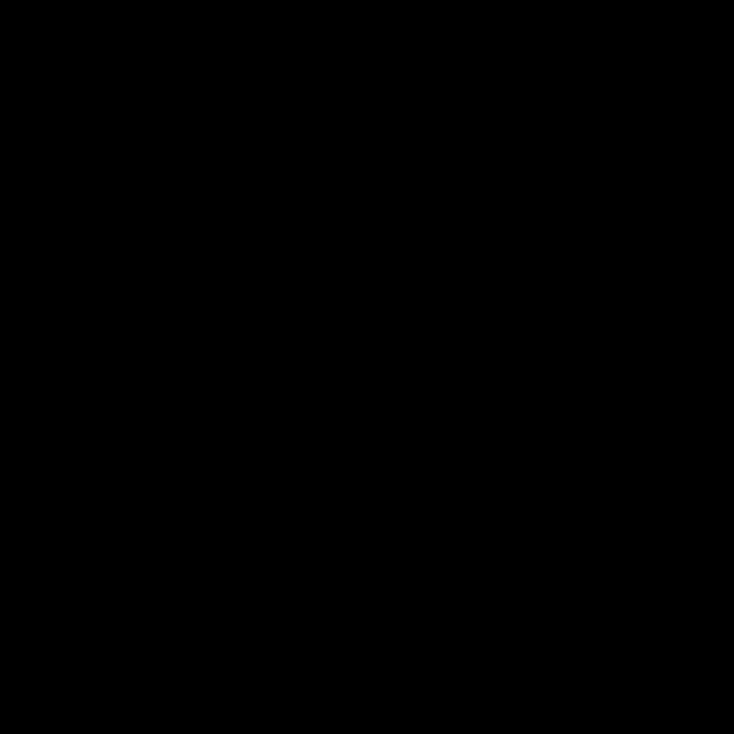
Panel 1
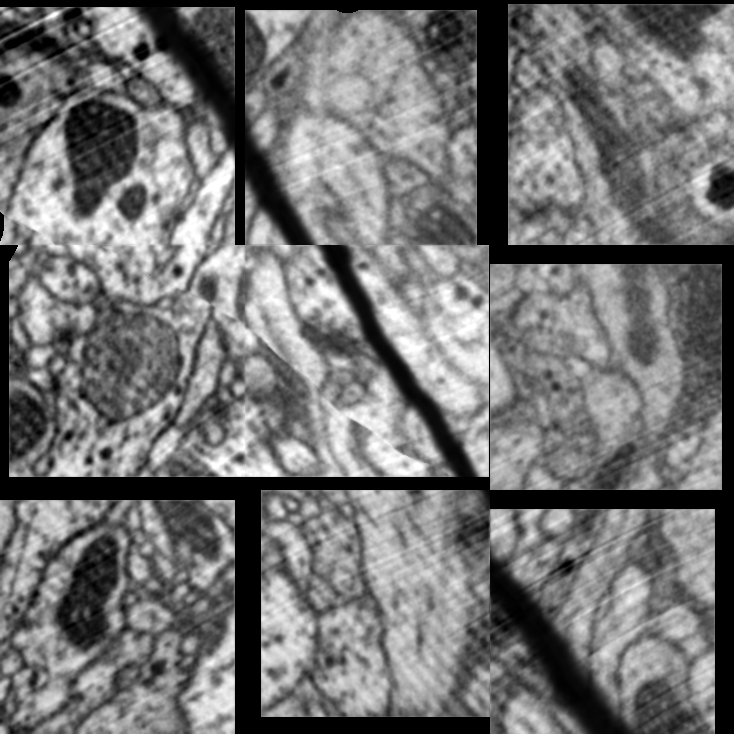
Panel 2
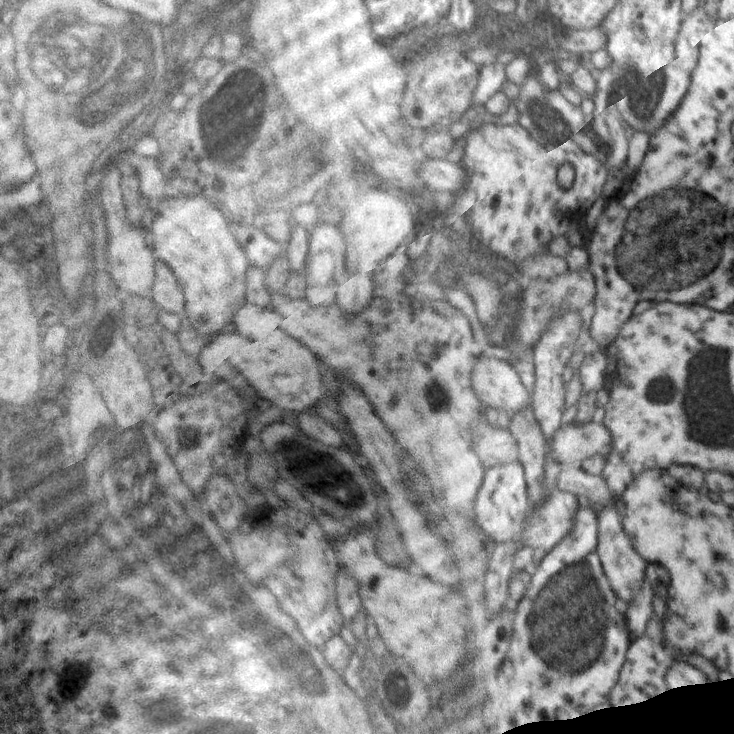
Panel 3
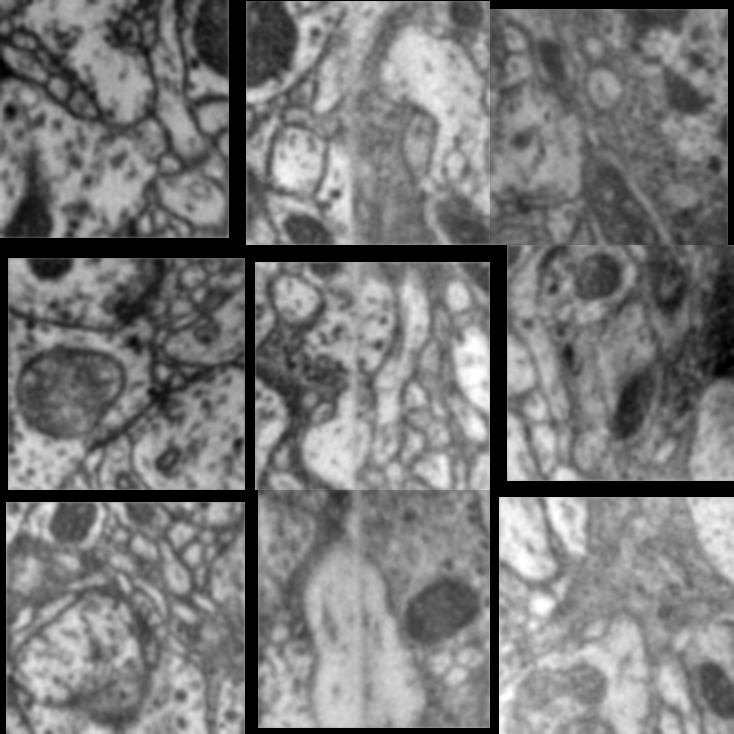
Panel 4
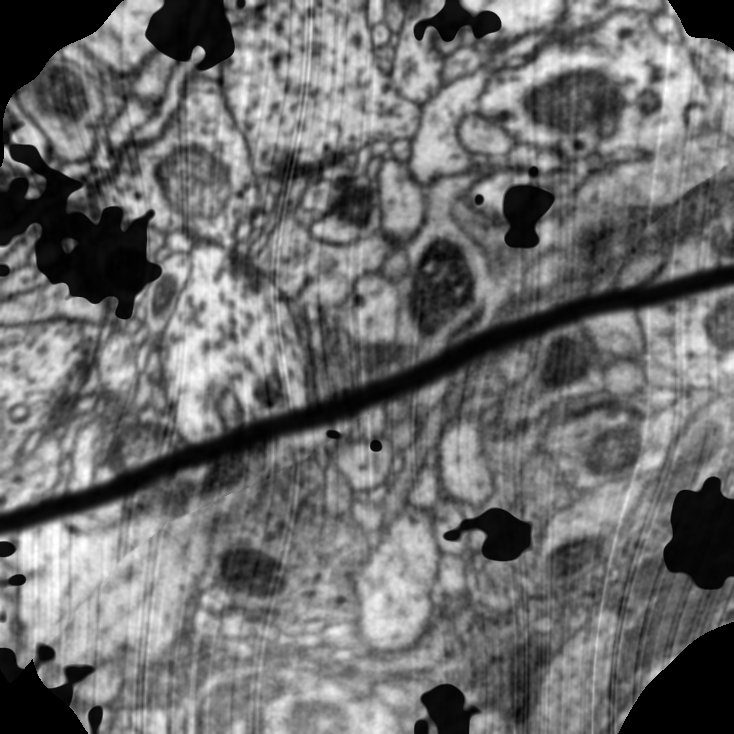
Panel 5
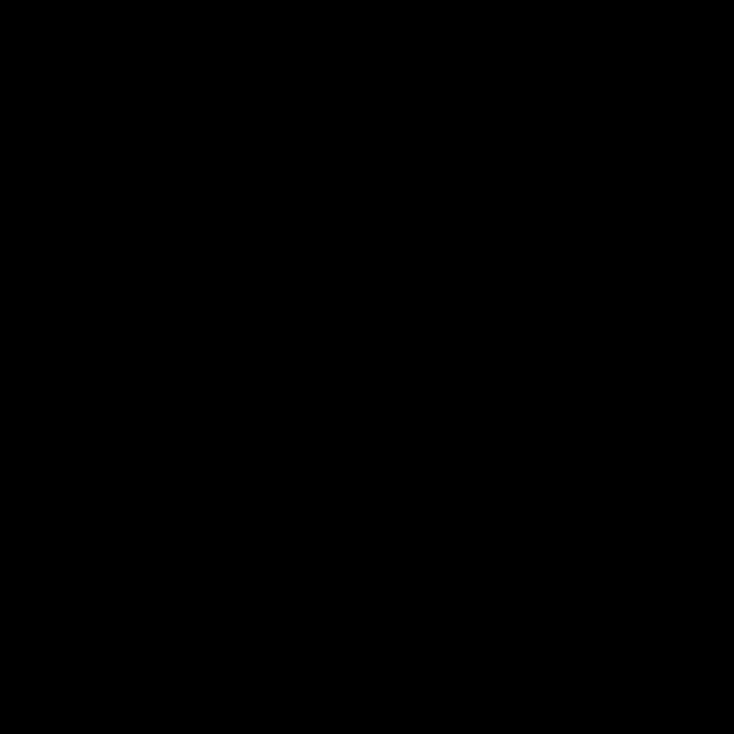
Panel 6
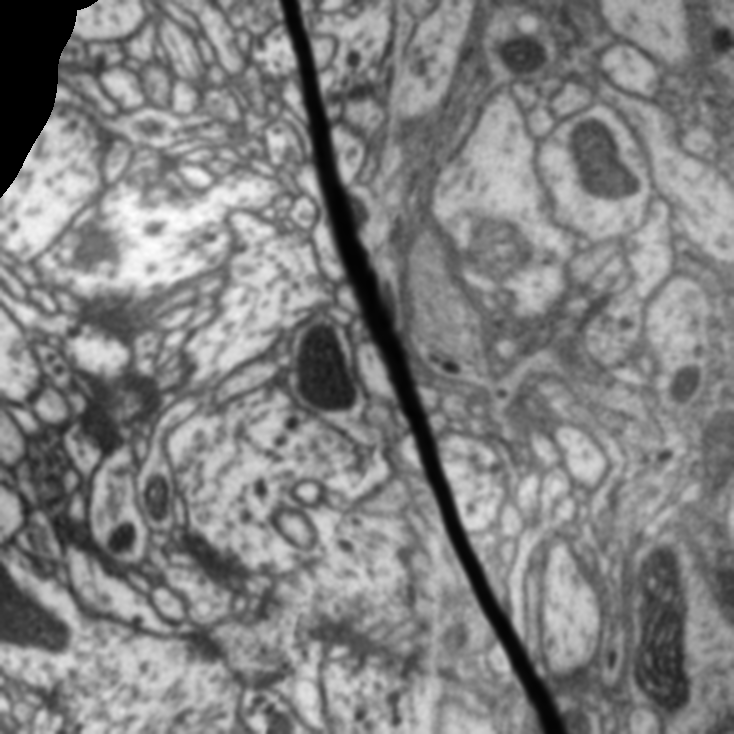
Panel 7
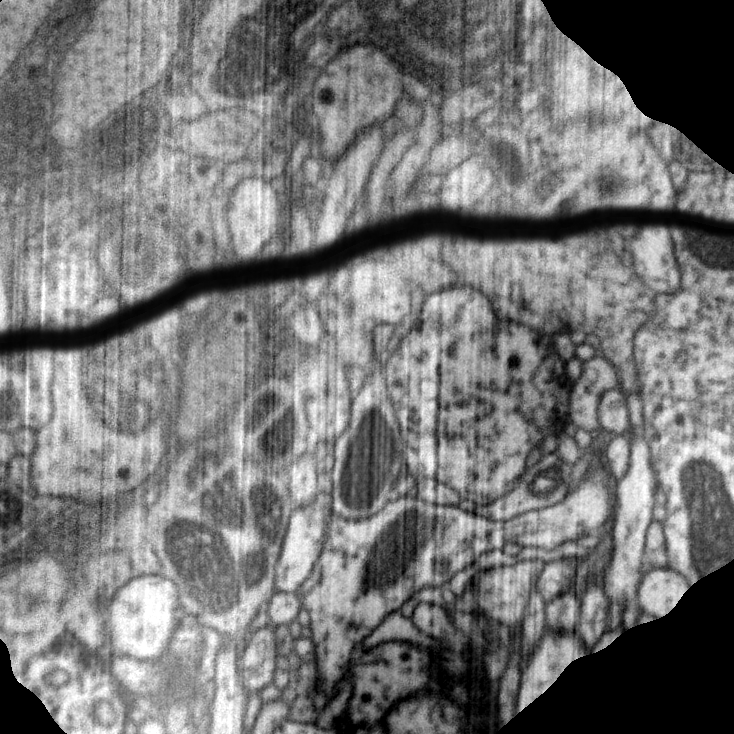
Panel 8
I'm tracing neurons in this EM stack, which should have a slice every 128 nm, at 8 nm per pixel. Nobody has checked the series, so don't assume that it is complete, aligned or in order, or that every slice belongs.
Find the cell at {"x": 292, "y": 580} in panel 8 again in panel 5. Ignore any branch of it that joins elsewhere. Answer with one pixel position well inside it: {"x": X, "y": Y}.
{"x": 437, "y": 154}

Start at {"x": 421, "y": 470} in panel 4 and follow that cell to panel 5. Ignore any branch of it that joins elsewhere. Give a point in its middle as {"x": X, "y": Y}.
{"x": 361, "y": 468}

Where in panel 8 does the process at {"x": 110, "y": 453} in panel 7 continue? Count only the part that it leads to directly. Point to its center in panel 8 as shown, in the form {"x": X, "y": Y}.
{"x": 367, "y": 567}

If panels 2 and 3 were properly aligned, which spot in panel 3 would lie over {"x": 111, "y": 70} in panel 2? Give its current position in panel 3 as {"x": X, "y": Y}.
{"x": 731, "y": 484}

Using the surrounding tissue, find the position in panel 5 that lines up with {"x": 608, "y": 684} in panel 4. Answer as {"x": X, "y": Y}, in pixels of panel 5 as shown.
{"x": 345, "y": 727}

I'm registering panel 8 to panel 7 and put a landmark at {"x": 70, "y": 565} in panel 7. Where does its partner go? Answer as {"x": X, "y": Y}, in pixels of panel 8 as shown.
{"x": 650, "y": 514}

